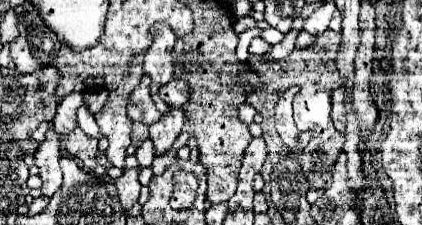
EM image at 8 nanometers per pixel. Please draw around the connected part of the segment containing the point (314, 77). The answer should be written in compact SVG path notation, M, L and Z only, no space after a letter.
M326 30L320 36L316 36L316 44L312 48L292 50L288 54L288 58L284 58L284 60L266 60L258 68L258 74L262 74L262 86L258 86L258 90L254 90L254 94L248 94L246 102L258 110L258 114L262 116L262 124L264 124L264 140L266 140L266 146L268 146L268 156L262 166L262 170L260 170L260 174L262 174L265 182L262 192L266 196L269 208L270 206L274 206L270 196L270 172L280 162L280 154L277 153L278 150L286 150L286 146L282 146L282 140L280 140L280 136L278 136L278 132L274 128L274 108L276 108L276 102L292 86L316 84L316 86L322 86L322 88L328 88L328 90L338 88L342 84L342 78L340 78L340 74L336 70L338 46L340 46L340 34L336 34L332 30Z

